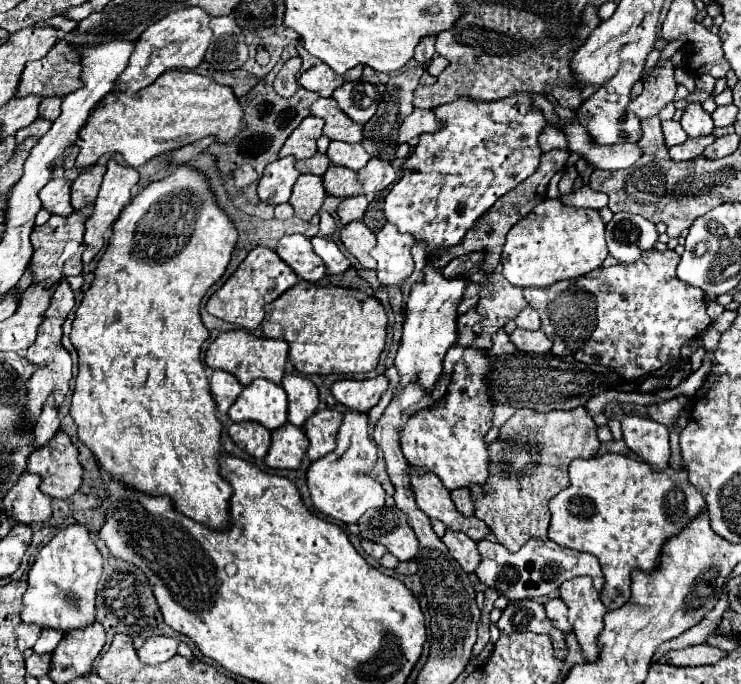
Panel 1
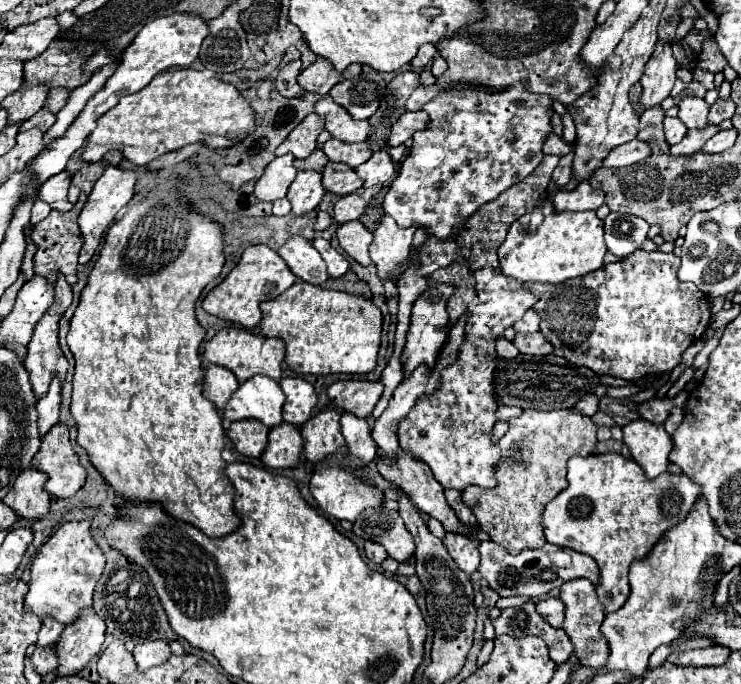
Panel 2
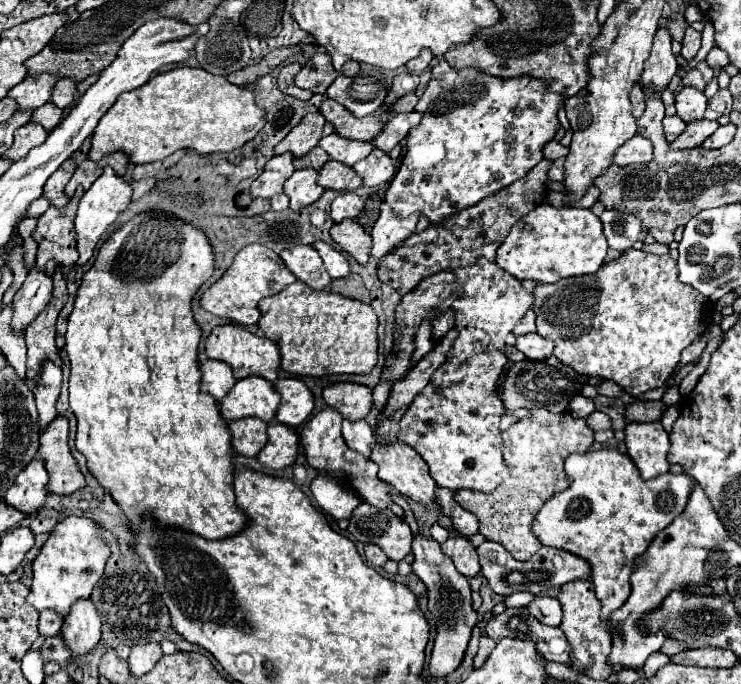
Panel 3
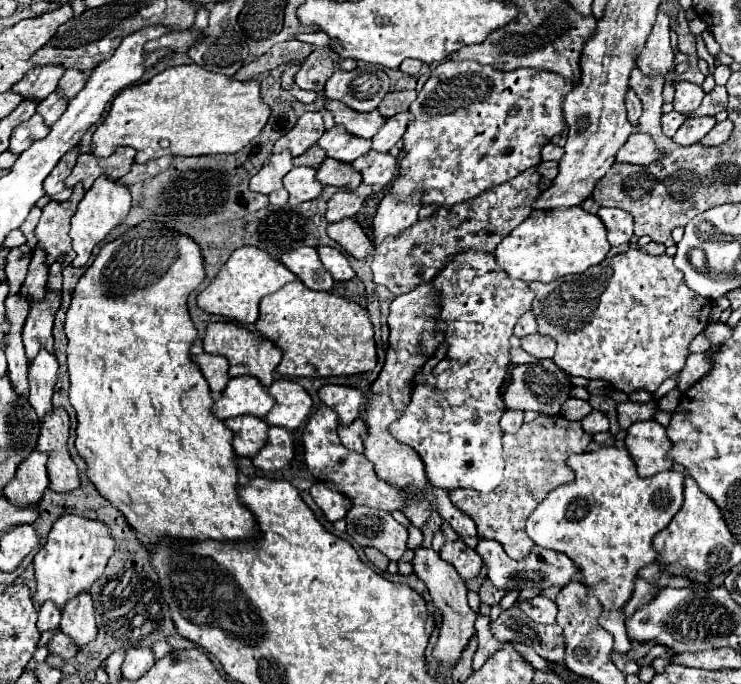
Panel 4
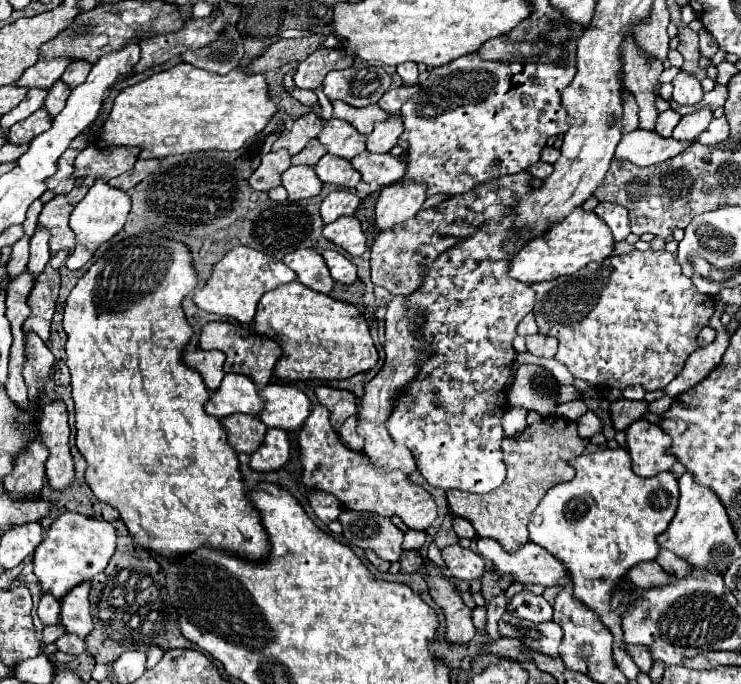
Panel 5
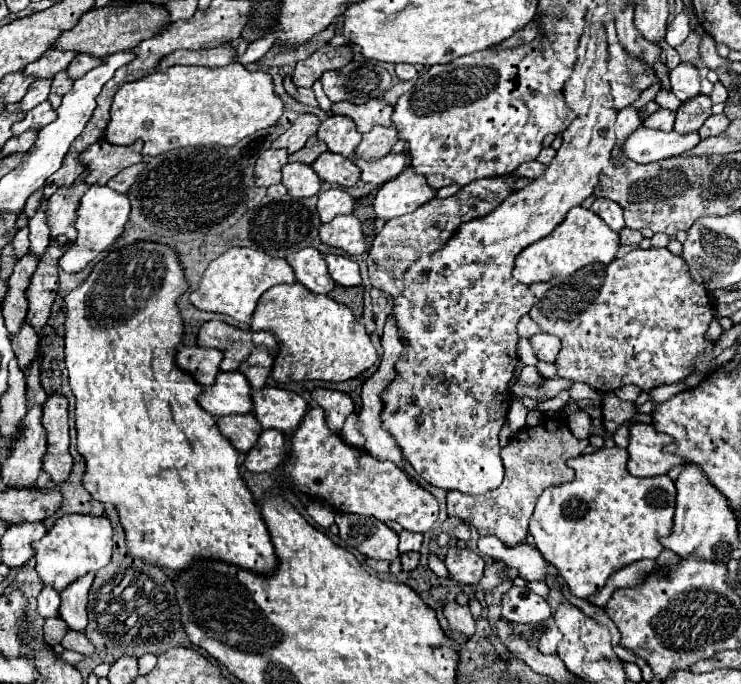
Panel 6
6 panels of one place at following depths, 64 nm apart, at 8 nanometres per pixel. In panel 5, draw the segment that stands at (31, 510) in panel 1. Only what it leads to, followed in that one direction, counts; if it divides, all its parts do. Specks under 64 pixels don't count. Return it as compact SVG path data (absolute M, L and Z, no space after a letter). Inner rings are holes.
M34 438L22 452L16 456L14 468L8 476L4 476L2 486L12 498L36 496L40 494L46 472L44 462L48 458L48 448L42 444L40 438Z

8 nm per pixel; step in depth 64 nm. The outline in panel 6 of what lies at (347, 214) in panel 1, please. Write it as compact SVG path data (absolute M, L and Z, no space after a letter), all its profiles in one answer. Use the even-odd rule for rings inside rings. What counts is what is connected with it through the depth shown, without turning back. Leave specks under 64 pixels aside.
M330 188L318 194L316 210L322 222L330 222L338 214L350 214L354 208L354 198L342 188Z

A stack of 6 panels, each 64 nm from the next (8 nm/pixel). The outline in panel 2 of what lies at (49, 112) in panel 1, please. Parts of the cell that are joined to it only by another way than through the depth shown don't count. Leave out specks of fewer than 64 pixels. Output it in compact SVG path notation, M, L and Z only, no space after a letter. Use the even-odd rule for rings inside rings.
M52 88L50 94L48 94L48 104L46 104L46 108L48 108L50 112L58 114L58 112L64 108L64 104L68 102L68 96L70 96L70 90L66 90L66 88Z

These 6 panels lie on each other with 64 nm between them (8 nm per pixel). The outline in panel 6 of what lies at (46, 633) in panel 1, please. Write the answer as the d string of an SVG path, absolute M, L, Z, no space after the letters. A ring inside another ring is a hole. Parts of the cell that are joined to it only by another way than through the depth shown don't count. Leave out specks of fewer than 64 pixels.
M44 586L42 592L38 594L38 612L42 618L54 618L58 616L58 606L60 606L60 596L52 586Z

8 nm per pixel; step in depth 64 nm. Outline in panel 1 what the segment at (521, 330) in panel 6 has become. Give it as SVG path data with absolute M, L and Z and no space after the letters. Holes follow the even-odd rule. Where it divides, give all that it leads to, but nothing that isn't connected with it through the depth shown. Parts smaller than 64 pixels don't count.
M526 308L518 318L516 318L516 326L522 330L538 330L540 328L540 318L538 312L534 312L534 308Z

